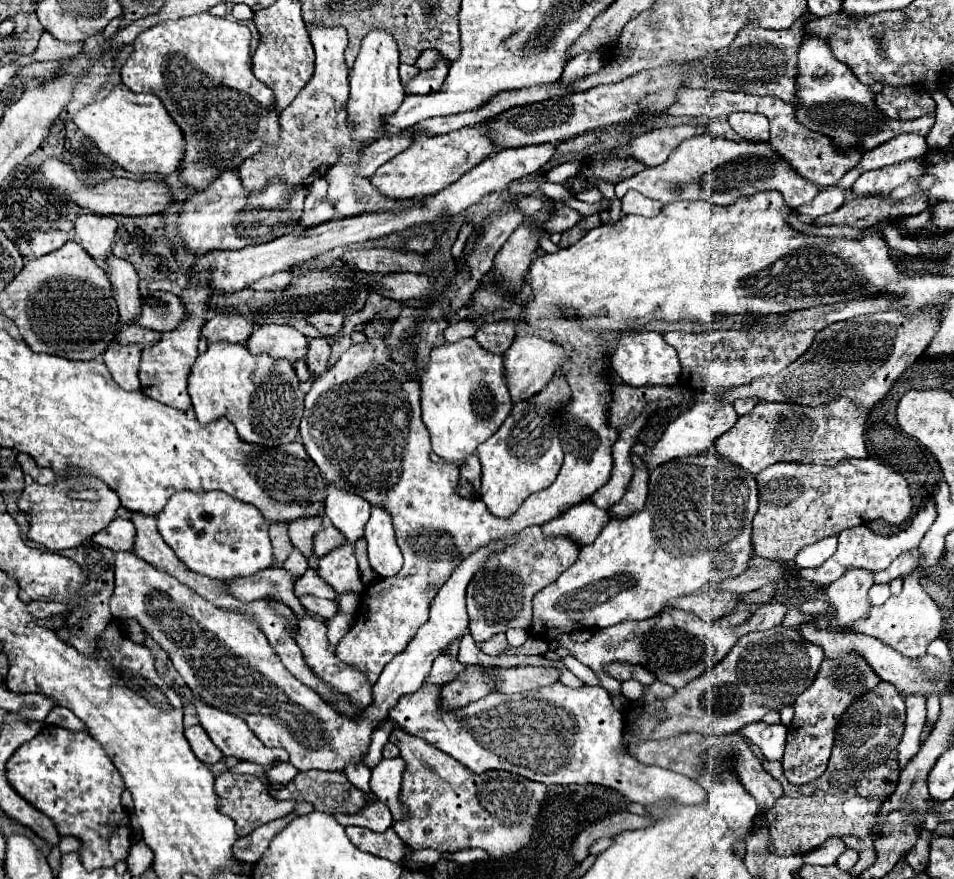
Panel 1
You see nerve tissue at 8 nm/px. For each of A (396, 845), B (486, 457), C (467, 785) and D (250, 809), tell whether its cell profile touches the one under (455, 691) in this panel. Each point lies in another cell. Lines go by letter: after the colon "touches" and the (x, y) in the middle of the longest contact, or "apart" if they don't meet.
A: apart
B: apart
C: apart
D: apart

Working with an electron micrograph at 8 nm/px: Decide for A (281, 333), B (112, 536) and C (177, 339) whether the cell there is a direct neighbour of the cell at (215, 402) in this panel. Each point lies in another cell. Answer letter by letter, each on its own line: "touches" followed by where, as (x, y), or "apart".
A: touches (269, 355)
B: apart
C: touches (187, 383)

